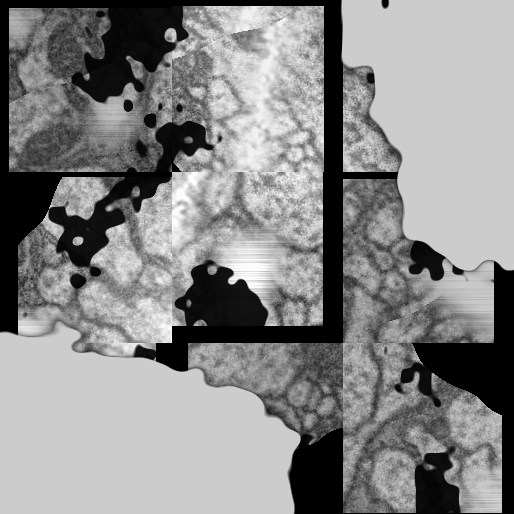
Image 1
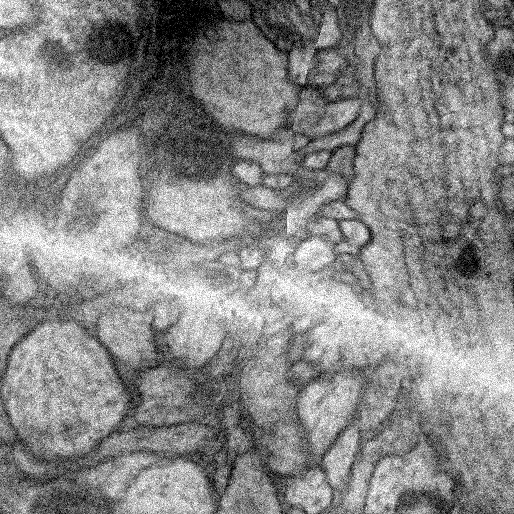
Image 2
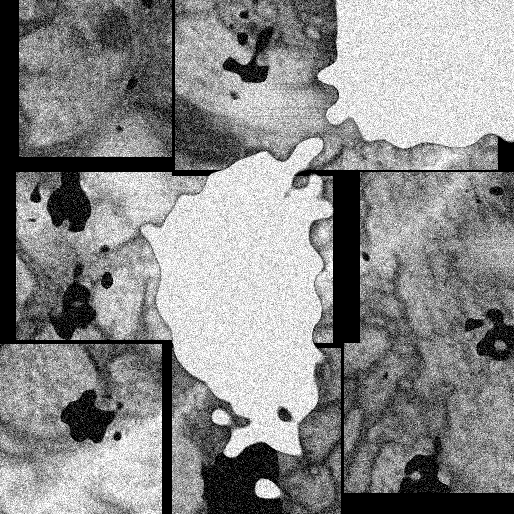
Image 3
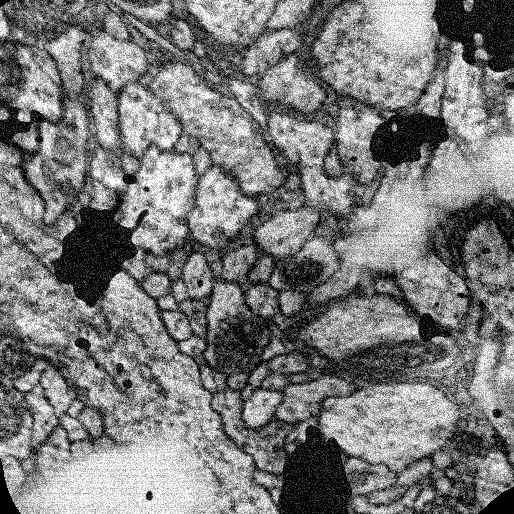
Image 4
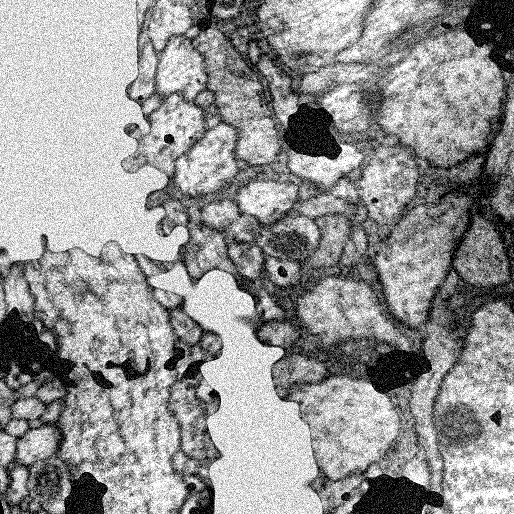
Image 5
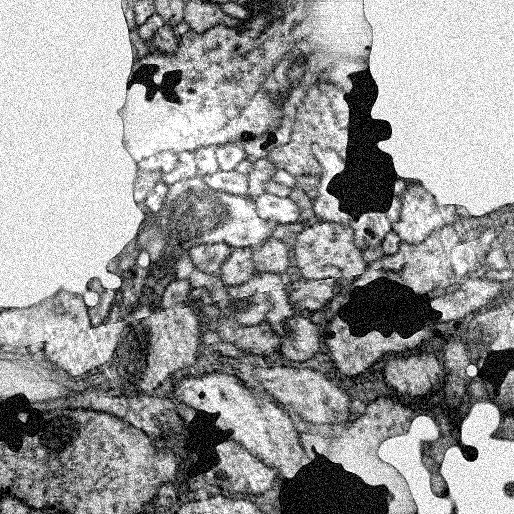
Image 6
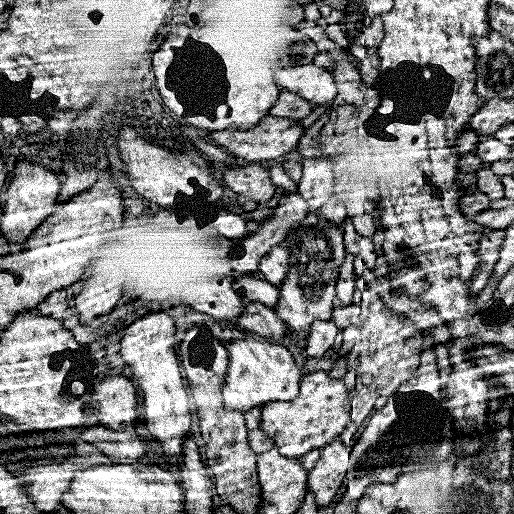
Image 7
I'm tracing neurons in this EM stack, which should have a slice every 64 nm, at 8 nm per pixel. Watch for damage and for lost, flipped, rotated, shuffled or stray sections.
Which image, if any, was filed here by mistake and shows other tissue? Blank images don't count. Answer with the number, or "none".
none

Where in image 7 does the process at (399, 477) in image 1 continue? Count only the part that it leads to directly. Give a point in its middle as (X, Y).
(34, 192)

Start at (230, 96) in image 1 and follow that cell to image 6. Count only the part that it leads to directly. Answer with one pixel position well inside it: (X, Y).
(200, 15)

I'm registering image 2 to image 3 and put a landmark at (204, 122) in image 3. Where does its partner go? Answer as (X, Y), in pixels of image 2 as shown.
(203, 130)

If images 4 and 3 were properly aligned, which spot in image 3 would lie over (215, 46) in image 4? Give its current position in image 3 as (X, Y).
(198, 440)

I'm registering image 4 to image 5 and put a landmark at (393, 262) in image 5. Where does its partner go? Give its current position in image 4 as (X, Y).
(415, 258)

